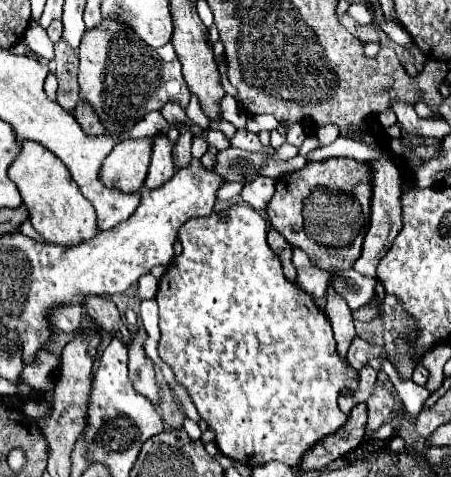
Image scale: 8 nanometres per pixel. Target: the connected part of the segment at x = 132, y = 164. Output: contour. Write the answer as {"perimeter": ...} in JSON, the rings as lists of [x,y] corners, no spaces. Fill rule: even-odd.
{"perimeter":[[[151,137],[123,139],[105,157],[99,179],[109,189],[137,193],[145,181],[151,159]]]}

